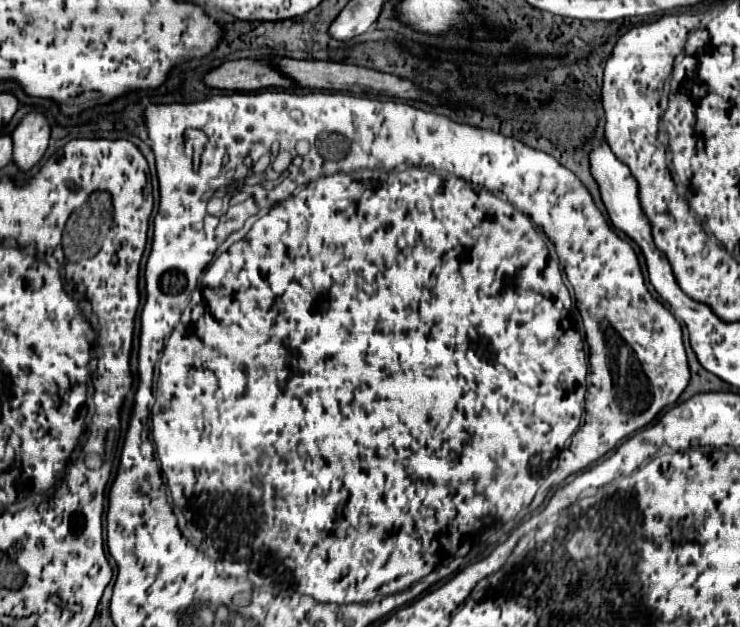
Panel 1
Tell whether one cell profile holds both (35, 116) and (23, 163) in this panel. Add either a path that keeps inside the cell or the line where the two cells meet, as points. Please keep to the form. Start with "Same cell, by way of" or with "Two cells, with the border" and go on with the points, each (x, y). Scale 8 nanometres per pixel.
Same cell, by way of (22, 144)

